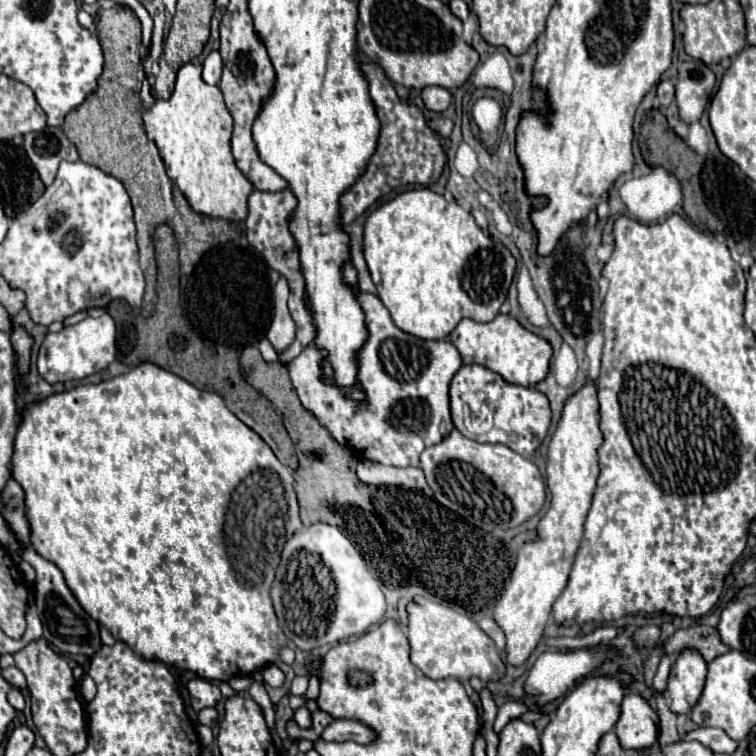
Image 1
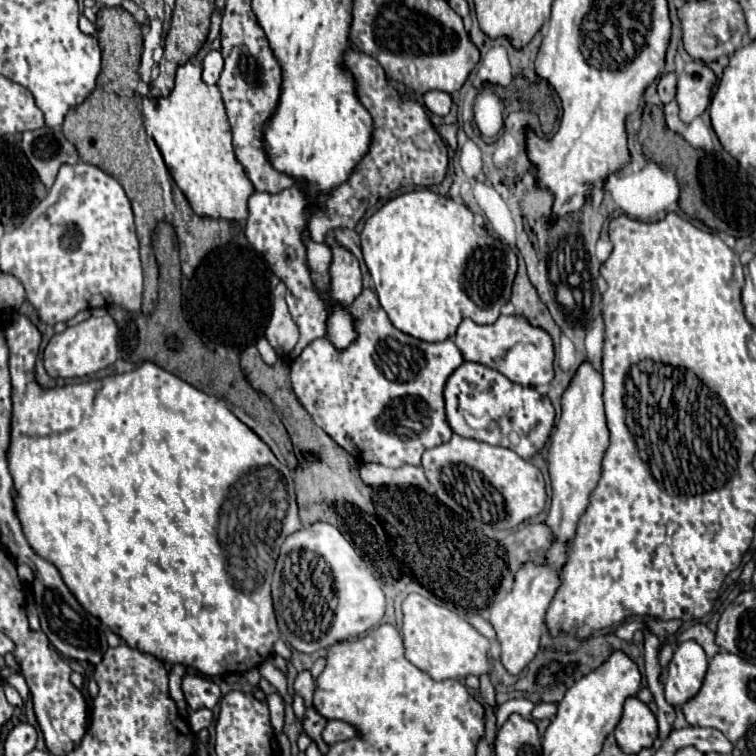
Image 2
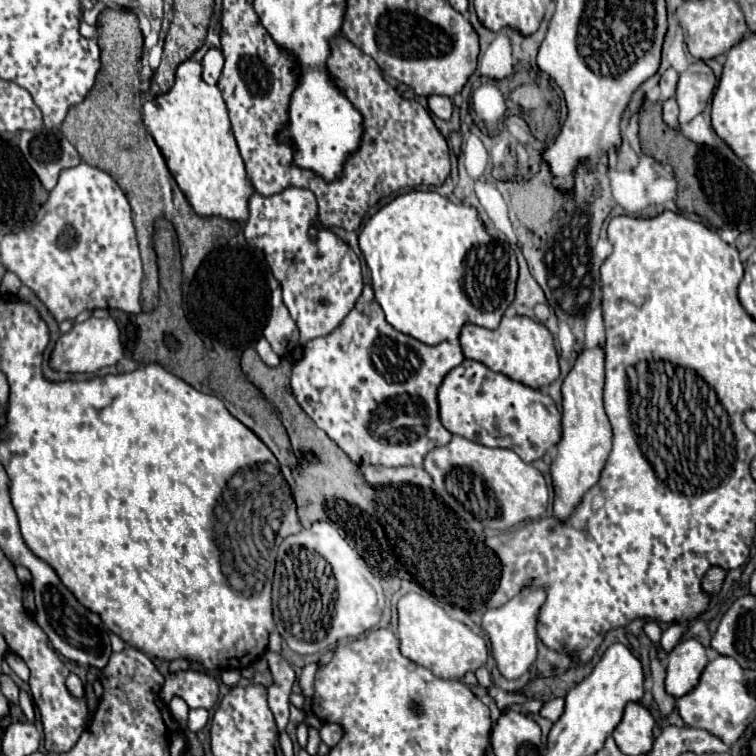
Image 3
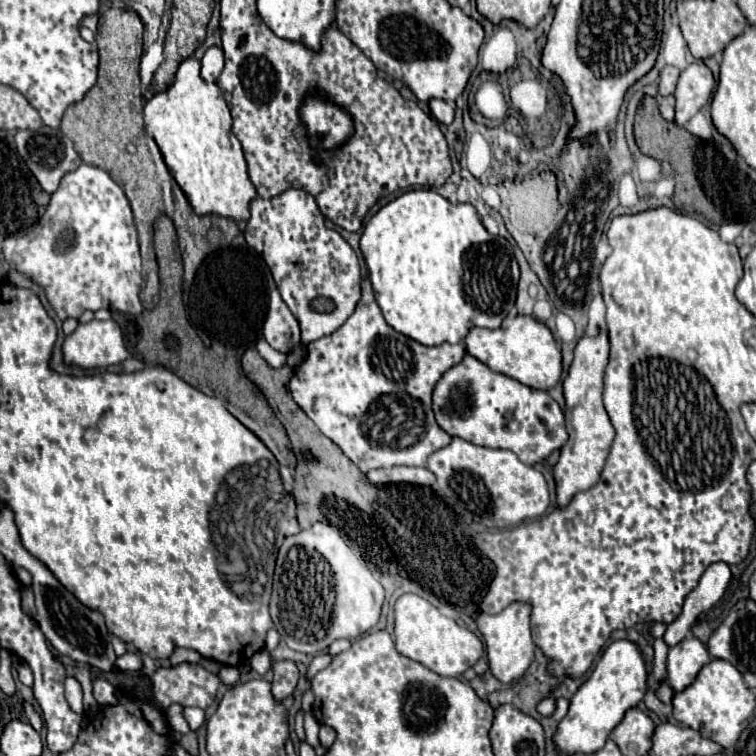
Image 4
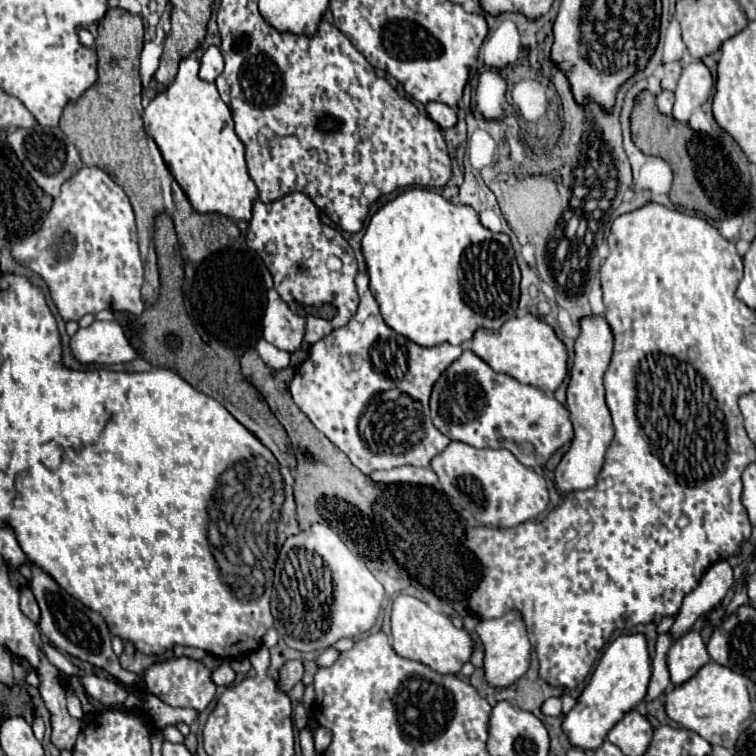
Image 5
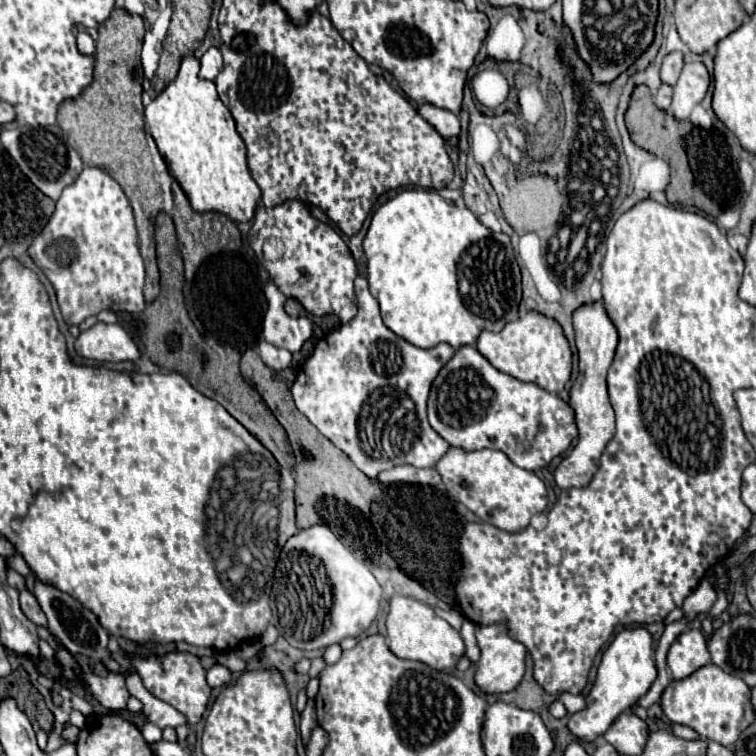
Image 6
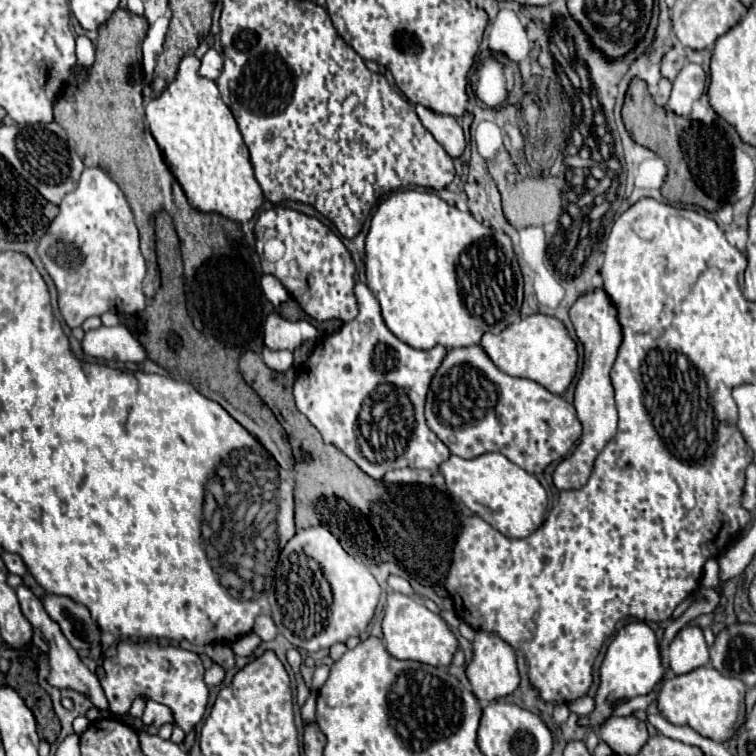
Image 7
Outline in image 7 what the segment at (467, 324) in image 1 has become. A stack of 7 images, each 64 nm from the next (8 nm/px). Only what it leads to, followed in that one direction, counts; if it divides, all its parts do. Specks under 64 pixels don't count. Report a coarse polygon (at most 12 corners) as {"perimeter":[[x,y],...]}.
{"perimeter":[[526,316],[480,346],[502,372],[564,394],[576,342],[558,318]]}

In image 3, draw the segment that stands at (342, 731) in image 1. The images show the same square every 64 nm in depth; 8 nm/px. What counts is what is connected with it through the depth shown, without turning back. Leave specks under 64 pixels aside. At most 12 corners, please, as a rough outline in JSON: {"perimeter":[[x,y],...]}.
{"perimeter":[[322,724],[320,738],[334,746],[342,738],[338,724]]}

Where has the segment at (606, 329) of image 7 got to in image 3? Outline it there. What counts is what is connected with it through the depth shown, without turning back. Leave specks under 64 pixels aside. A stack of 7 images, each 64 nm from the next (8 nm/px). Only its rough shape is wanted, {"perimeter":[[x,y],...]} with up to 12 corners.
{"perimeter":[[584,348],[562,384],[550,466],[566,520],[612,450],[604,348]]}

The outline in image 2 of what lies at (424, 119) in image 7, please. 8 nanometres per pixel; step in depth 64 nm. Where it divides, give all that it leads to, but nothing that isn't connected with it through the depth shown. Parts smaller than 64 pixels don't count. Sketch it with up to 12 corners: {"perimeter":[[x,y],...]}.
{"perimeter":[[428,92],[424,104],[438,116],[448,116],[452,98],[446,92]]}

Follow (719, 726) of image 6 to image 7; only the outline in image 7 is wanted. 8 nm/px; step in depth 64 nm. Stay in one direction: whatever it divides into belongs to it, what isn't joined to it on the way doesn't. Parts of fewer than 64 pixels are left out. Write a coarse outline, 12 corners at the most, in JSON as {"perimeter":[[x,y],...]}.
{"perimeter":[[714,668],[668,676],[660,714],[714,742],[738,730],[744,684]]}

